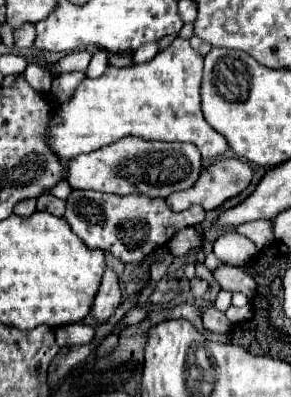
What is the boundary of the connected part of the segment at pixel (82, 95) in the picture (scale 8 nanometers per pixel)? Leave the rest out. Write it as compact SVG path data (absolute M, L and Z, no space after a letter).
M175 37L167 49L159 51L155 59L147 63L131 67L109 65L101 77L85 77L77 85L75 95L55 109L49 121L49 147L59 159L67 161L75 155L105 147L115 139L135 135L147 141L195 143L203 159L221 157L229 145L225 137L215 133L203 117L201 75L203 55L199 55L189 41L181 37Z

